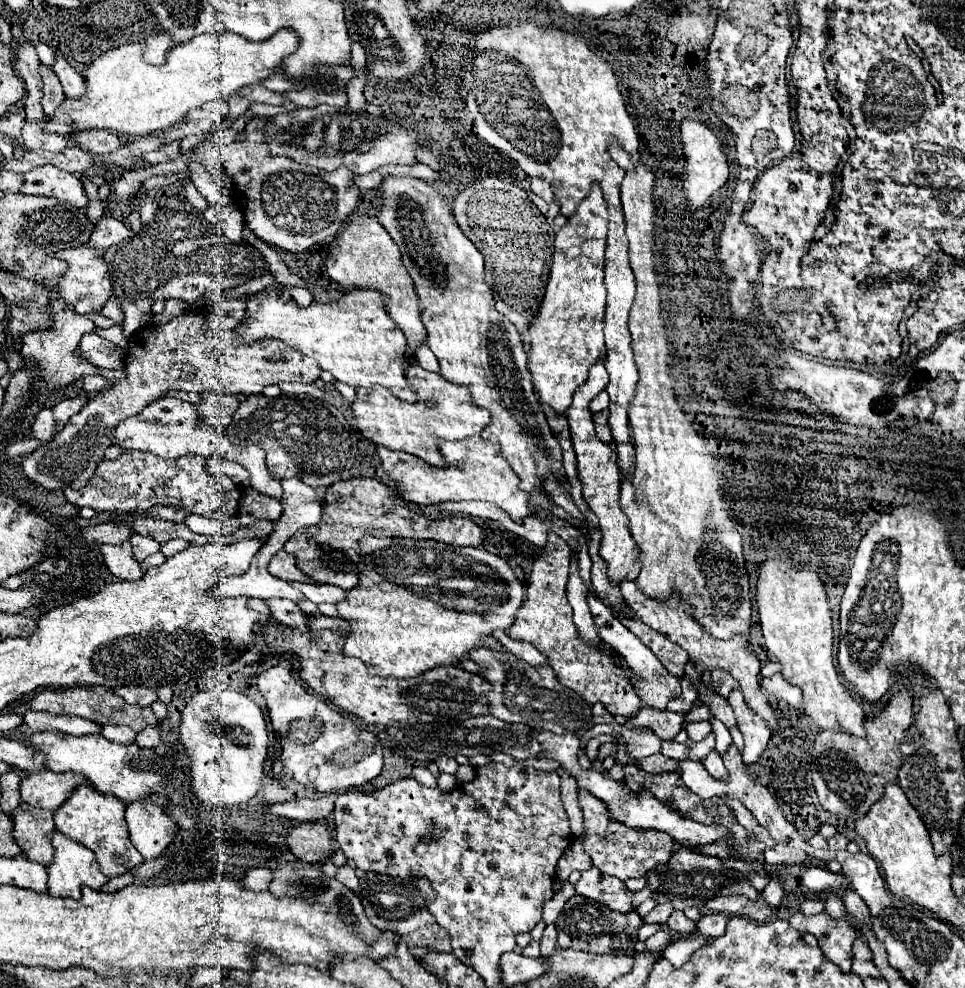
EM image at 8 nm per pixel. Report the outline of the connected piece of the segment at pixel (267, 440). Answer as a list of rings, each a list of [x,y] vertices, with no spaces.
[[[249,396],[241,402],[233,416],[233,422],[223,432],[235,446],[239,444],[259,444],[265,450],[265,464],[269,472],[277,478],[301,478],[305,484],[331,486],[339,480],[367,476],[379,482],[391,484],[391,480],[381,472],[379,458],[375,454],[377,446],[361,438],[355,420],[345,416],[333,404],[313,398],[313,396],[285,396],[275,398]]]

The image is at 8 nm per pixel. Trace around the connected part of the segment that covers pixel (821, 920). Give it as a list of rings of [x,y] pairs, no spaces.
[[[797,912],[789,918],[789,922],[795,930],[807,930],[809,934],[813,934],[819,942],[819,948],[833,964],[837,964],[845,972],[851,970],[851,946],[855,940],[855,930],[851,924],[837,922],[827,912],[815,916],[803,916],[801,912]]]

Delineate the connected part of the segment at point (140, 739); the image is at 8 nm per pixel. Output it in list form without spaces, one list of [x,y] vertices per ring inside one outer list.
[[[147,726],[145,730],[141,730],[135,738],[135,744],[139,748],[155,748],[159,744],[159,730],[155,726]]]

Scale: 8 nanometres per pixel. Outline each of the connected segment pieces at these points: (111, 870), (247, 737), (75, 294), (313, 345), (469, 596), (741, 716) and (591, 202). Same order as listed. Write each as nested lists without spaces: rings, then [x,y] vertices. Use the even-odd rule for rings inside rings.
[[[83,784],[79,786],[71,798],[55,812],[55,828],[75,842],[91,848],[97,856],[99,868],[105,876],[119,876],[143,864],[143,856],[129,840],[127,822],[125,822],[125,804],[115,800],[115,796],[103,796],[95,792],[95,788]]]
[[[219,688],[193,694],[181,712],[179,742],[189,756],[191,790],[203,804],[235,806],[259,790],[269,736],[263,712],[251,698]]]
[[[79,246],[79,248],[69,248],[69,250],[63,250],[63,252],[57,252],[55,256],[59,256],[59,260],[67,262],[67,272],[57,278],[59,300],[73,306],[75,312],[79,312],[79,314],[99,312],[105,306],[105,302],[111,298],[113,286],[111,286],[111,280],[109,280],[107,262],[101,258],[97,248]]]
[[[267,286],[247,296],[245,318],[237,324],[235,332],[243,338],[243,344],[255,344],[261,338],[277,338],[291,348],[313,358],[321,370],[329,370],[335,380],[353,388],[371,388],[375,384],[387,388],[395,398],[403,402],[415,400],[415,392],[409,390],[405,368],[409,360],[403,356],[407,340],[395,324],[391,324],[385,306],[385,298],[377,290],[333,290],[327,302],[313,302],[301,308],[289,294],[289,288]]]
[[[363,536],[359,540],[359,550],[361,550],[361,564],[359,564],[359,584],[347,592],[345,600],[337,604],[339,618],[349,624],[345,644],[343,644],[343,656],[359,658],[367,666],[367,672],[373,676],[395,676],[395,678],[413,678],[419,676],[431,668],[443,666],[443,664],[455,664],[459,658],[467,658],[469,650],[475,650],[483,646],[483,636],[491,636],[493,630],[507,630],[513,620],[515,612],[519,610],[523,602],[523,586],[519,580],[513,576],[513,570],[509,564],[483,550],[483,548],[461,548],[461,546],[449,546],[443,542],[435,540],[407,540],[407,538],[375,538],[375,536]]]
[[[733,690],[729,694],[727,702],[735,712],[737,728],[743,734],[743,740],[745,740],[745,746],[743,746],[743,752],[741,752],[743,764],[751,766],[761,758],[761,754],[763,754],[763,750],[769,742],[769,730],[767,730],[765,722],[747,708],[739,690]]]
[[[595,186],[555,236],[553,264],[545,294],[539,304],[539,312],[527,328],[527,370],[531,374],[533,390],[539,394],[539,400],[549,404],[557,414],[563,414],[569,408],[571,396],[587,380],[589,368],[597,360],[605,358],[603,314],[607,294],[603,286],[603,264],[607,222],[607,206],[599,186]]]

